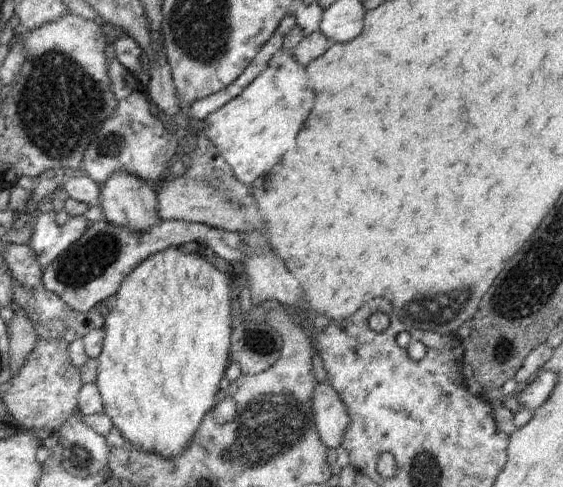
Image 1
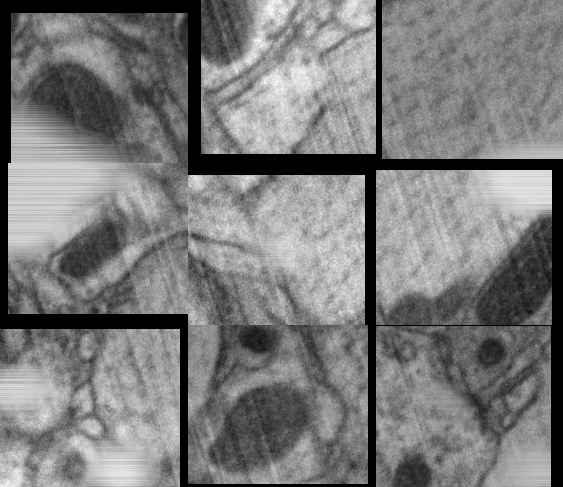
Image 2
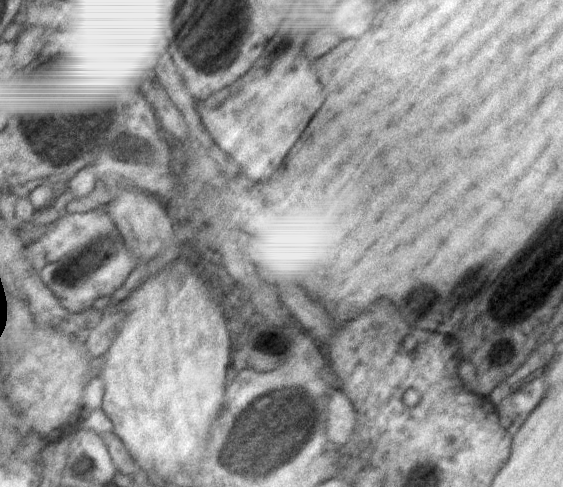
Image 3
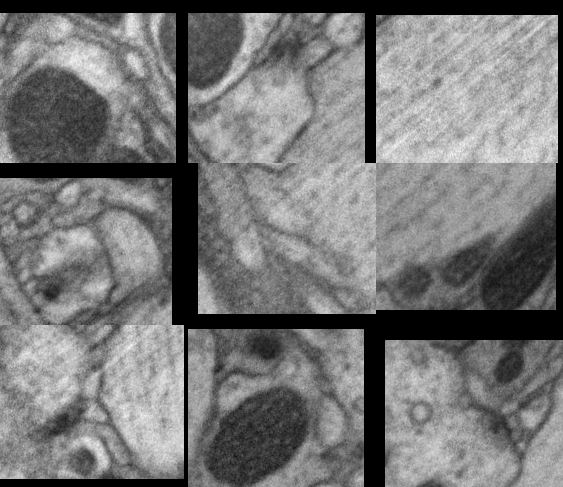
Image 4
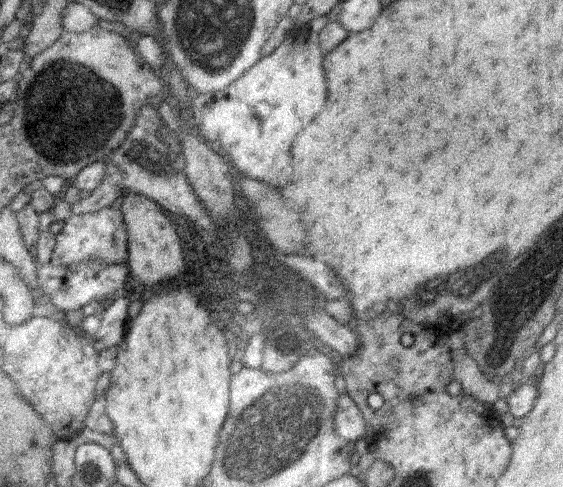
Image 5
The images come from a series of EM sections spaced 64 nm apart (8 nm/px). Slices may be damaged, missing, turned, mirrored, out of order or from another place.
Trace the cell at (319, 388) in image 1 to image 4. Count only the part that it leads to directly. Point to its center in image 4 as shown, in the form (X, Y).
(332, 425)

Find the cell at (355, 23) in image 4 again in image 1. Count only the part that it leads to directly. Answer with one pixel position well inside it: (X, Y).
(342, 21)

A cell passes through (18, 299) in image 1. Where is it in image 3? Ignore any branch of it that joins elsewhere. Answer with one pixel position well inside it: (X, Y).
(7, 251)

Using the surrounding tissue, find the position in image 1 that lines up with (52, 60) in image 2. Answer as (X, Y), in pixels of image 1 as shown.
(41, 48)

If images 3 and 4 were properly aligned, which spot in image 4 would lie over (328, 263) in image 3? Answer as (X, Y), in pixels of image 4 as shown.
(338, 252)

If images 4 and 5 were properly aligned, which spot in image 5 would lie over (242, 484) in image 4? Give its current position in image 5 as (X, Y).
(254, 480)

